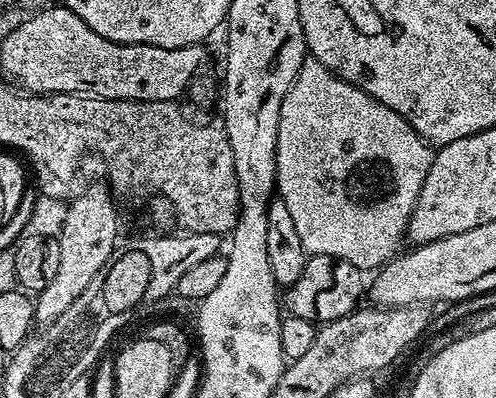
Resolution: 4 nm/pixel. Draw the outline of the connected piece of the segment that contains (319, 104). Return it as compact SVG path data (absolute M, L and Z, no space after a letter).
M307 57L294 80L290 84L290 92L286 92L286 100L282 100L282 116L278 116L278 148L276 149L276 189L279 201L286 204L290 217L294 219L294 229L302 240L302 248L307 250L309 255L325 254L342 260L350 260L361 272L375 271L384 265L401 249L400 241L403 243L406 238L408 221L416 207L418 192L426 180L426 172L430 172L432 163L433 147L425 142L424 137L394 108L382 104L374 96L370 96L367 90L358 88L353 82L347 82L339 78L337 74L331 74L328 67L323 66L314 57Z

